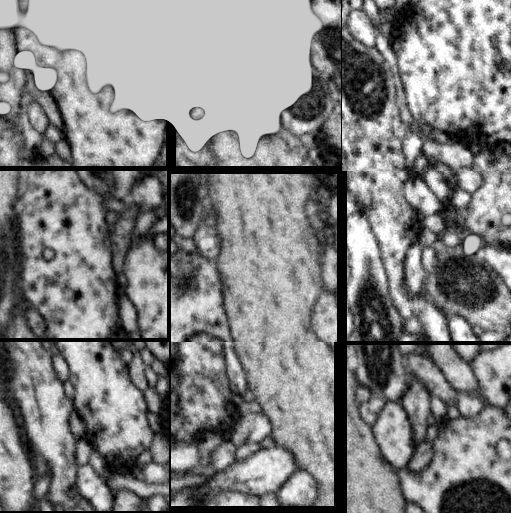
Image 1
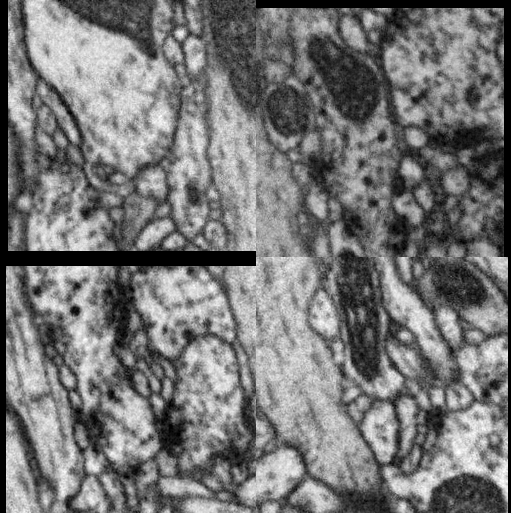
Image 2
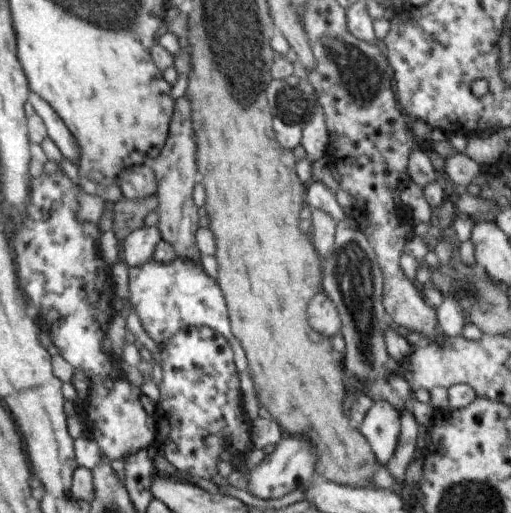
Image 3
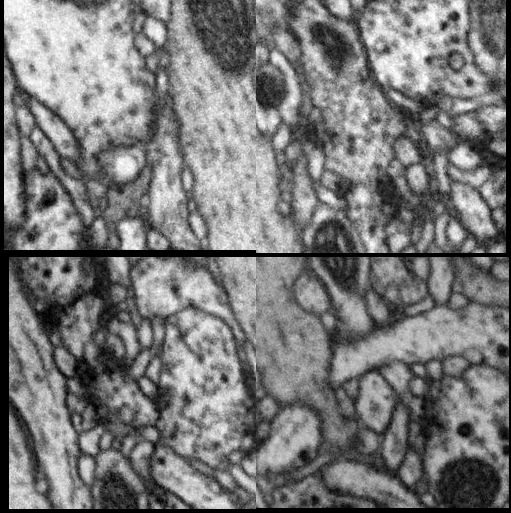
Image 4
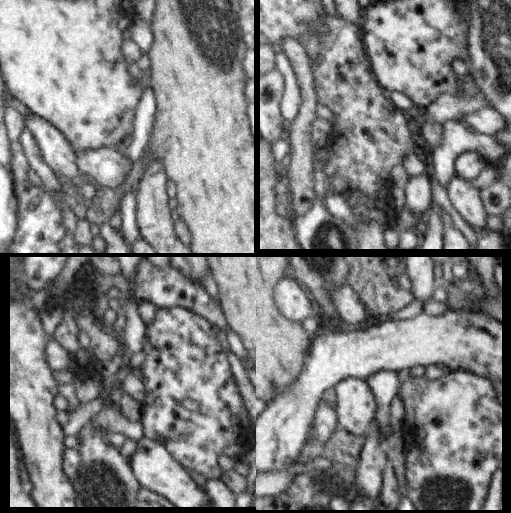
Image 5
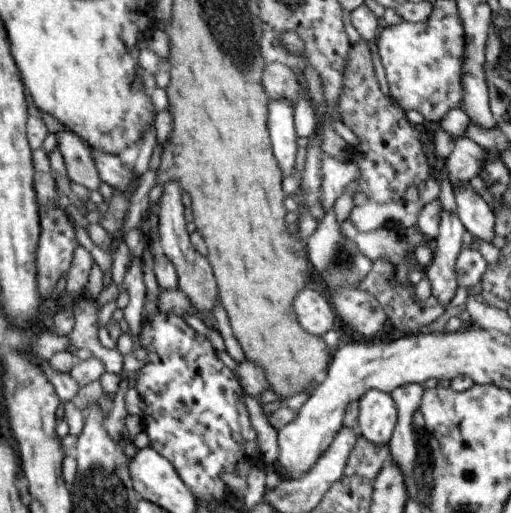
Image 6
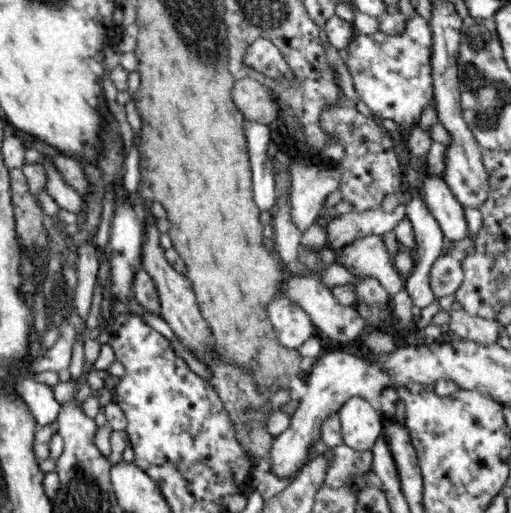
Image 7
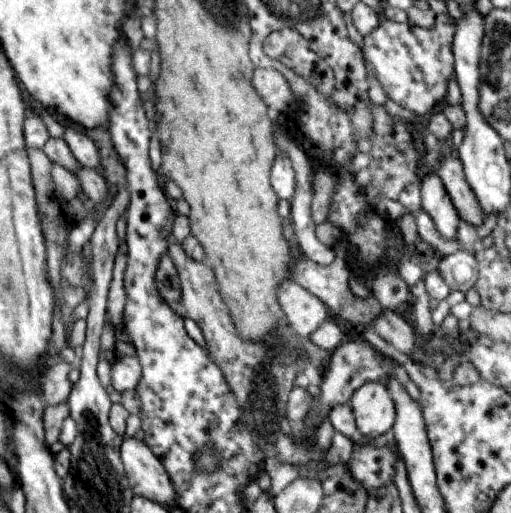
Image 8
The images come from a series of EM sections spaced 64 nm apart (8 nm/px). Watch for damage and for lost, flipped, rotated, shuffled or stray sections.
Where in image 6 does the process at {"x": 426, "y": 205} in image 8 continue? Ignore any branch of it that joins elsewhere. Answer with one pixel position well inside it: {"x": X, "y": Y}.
{"x": 443, "y": 281}

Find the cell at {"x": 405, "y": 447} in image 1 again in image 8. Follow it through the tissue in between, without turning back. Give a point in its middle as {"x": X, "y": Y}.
{"x": 373, "y": 407}

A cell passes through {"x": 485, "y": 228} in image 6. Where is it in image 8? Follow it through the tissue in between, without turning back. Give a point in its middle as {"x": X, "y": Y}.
{"x": 451, "y": 172}

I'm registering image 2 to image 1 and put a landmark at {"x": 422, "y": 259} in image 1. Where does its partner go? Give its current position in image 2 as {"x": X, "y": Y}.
{"x": 412, "y": 259}

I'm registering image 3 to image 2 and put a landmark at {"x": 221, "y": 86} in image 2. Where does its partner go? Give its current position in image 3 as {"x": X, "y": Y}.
{"x": 214, "y": 92}

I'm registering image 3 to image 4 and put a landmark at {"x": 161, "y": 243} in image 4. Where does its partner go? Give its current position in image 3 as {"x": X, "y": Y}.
{"x": 166, "y": 259}

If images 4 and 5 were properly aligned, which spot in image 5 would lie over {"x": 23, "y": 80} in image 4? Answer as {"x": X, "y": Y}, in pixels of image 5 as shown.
{"x": 13, "y": 82}

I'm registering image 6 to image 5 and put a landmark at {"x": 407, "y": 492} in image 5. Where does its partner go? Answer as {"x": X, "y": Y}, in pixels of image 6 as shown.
{"x": 428, "y": 508}

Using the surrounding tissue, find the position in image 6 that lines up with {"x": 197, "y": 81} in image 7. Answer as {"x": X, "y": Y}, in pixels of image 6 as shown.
{"x": 222, "y": 66}

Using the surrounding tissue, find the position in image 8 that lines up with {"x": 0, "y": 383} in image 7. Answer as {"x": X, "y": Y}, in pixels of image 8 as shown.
{"x": 16, "y": 363}

